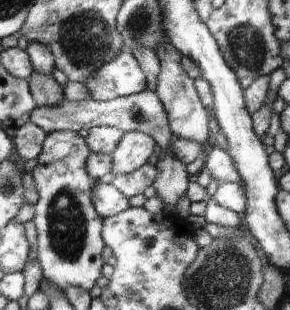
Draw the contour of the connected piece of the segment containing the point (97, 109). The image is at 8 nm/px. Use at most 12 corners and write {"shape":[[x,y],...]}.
{"shape":[[154,91],[111,101],[59,101],[35,107],[30,121],[46,134],[113,126],[175,138]]}

